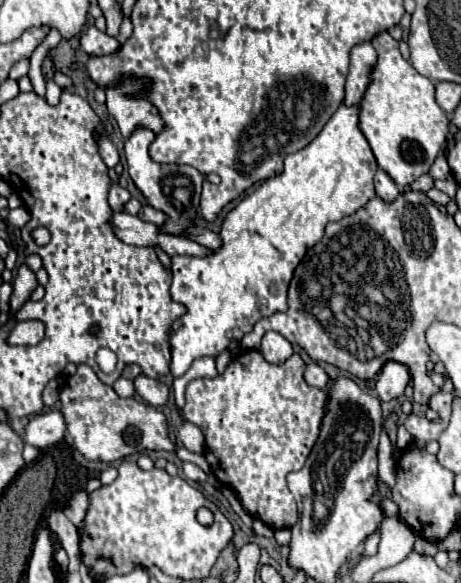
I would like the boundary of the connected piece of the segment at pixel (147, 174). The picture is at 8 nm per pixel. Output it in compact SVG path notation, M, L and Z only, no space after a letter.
M136 129L132 137L124 145L126 161L128 161L128 173L134 185L142 191L146 201L154 207L160 209L162 213L168 215L168 221L158 227L160 233L170 233L170 235L186 235L186 229L194 225L196 213L200 209L200 191L202 191L202 175L190 167L188 173L164 173L164 167L160 163L154 163L148 155L148 145L154 141L154 133L150 129Z

